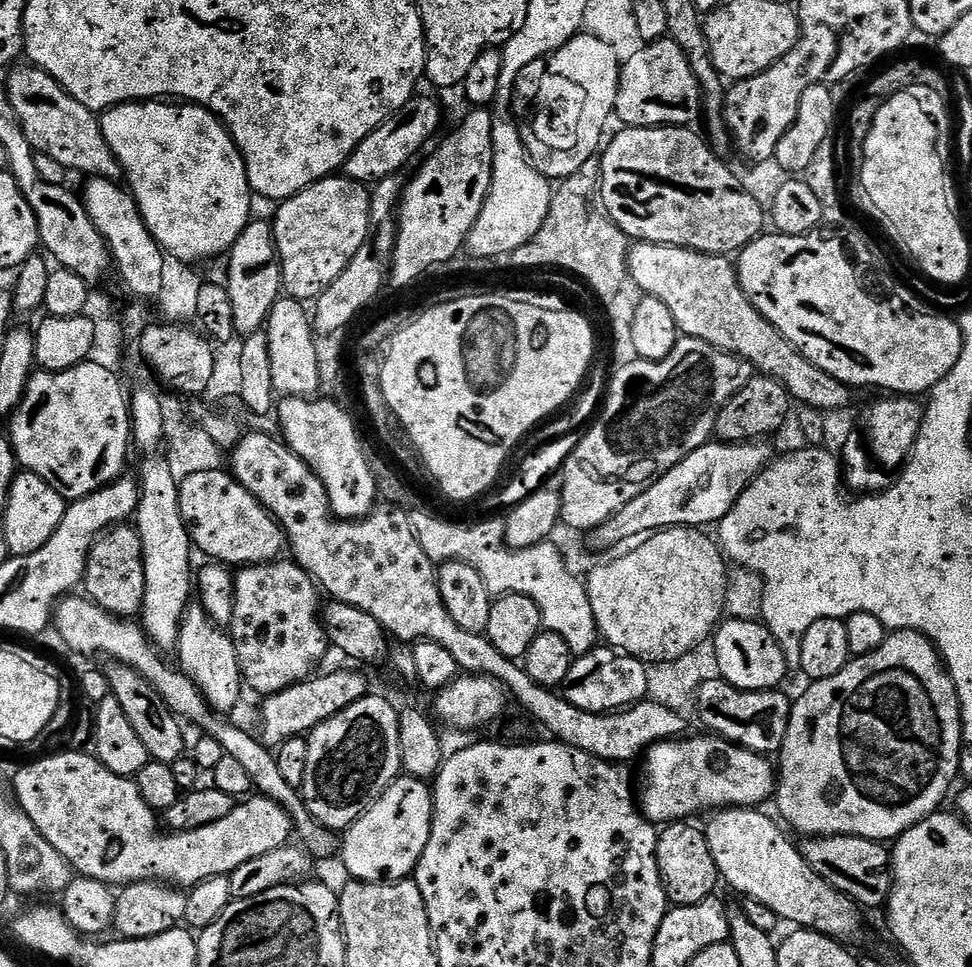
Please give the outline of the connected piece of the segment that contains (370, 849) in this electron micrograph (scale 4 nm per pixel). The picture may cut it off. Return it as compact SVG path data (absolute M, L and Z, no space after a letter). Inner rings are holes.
M401 774L346 829L338 844L338 857L353 881L382 884L406 880L415 873L431 829L432 788L425 781Z

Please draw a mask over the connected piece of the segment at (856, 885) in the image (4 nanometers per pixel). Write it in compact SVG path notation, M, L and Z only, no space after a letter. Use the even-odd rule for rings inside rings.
M813 836L803 842L804 861L822 882L844 892L865 909L876 908L879 904L881 907L885 903L892 880L886 876L890 868L890 852L881 841L861 836Z

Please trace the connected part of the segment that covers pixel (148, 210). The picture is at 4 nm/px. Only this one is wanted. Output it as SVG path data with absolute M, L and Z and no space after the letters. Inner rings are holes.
M131 102L118 104L107 109L99 122L114 158L120 163L123 179L128 179L126 184L138 210L164 253L174 259L195 262L211 256L223 257L231 250L253 215L254 193L248 185L244 156L223 123L212 124L212 113L207 108L191 112L176 102L168 108L136 108Z

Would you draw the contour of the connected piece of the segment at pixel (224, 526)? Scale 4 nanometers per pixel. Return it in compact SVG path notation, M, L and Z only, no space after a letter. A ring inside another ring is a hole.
M227 471L190 474L179 481L178 489L180 514L188 538L213 561L229 566L266 564L277 559L283 548L285 551L283 528L260 505L258 498L247 492Z

